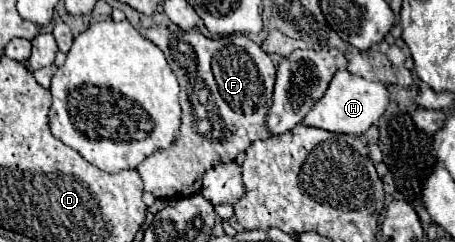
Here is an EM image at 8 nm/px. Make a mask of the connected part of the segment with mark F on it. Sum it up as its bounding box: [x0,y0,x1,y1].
[137,24,275,198]

